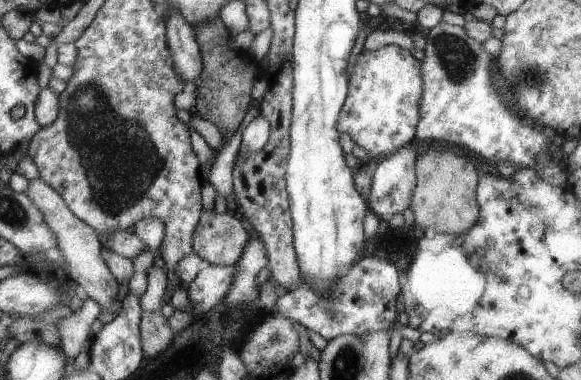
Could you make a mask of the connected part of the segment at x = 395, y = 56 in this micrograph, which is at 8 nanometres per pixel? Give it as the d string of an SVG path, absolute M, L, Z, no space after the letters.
M394 44L359 54L348 81L347 94L336 122L337 132L349 134L357 146L361 146L375 158L383 152L395 152L397 148L414 138L419 122L419 101L422 93L420 62L408 50Z

